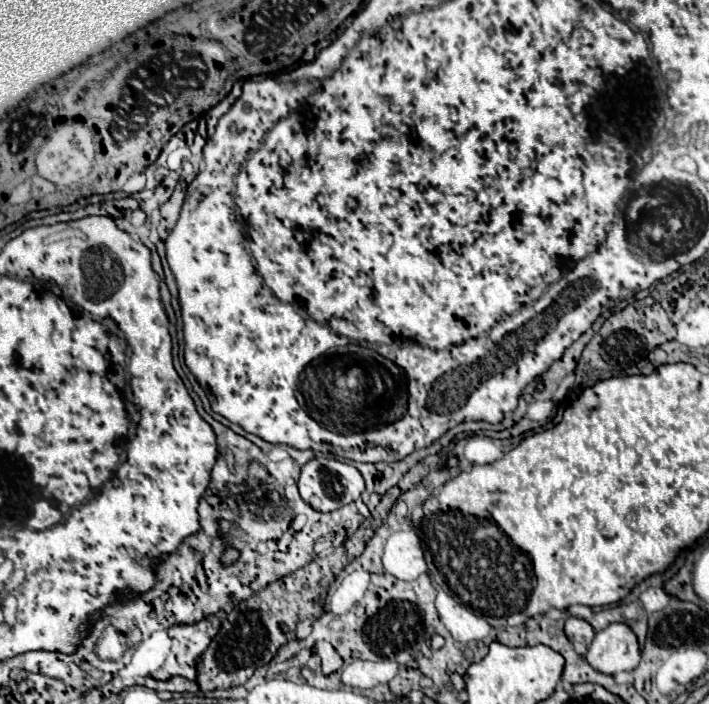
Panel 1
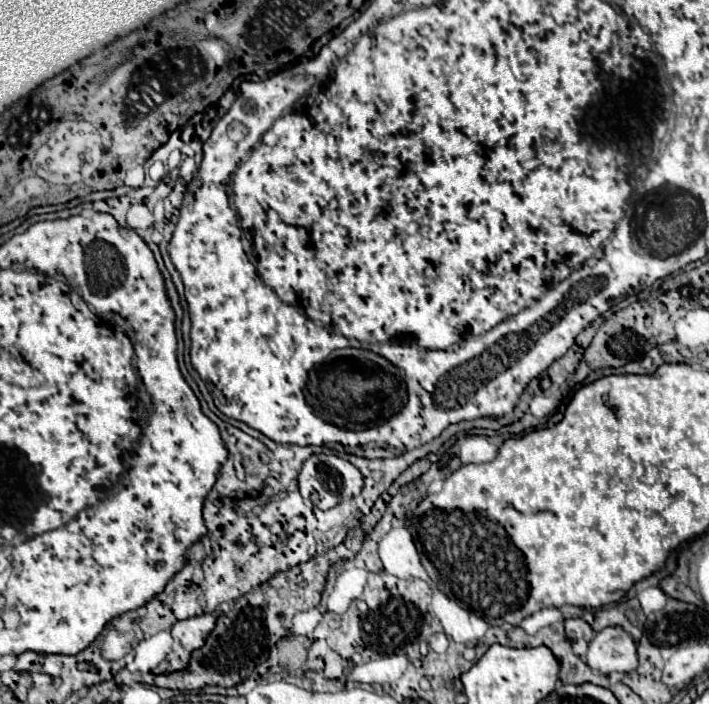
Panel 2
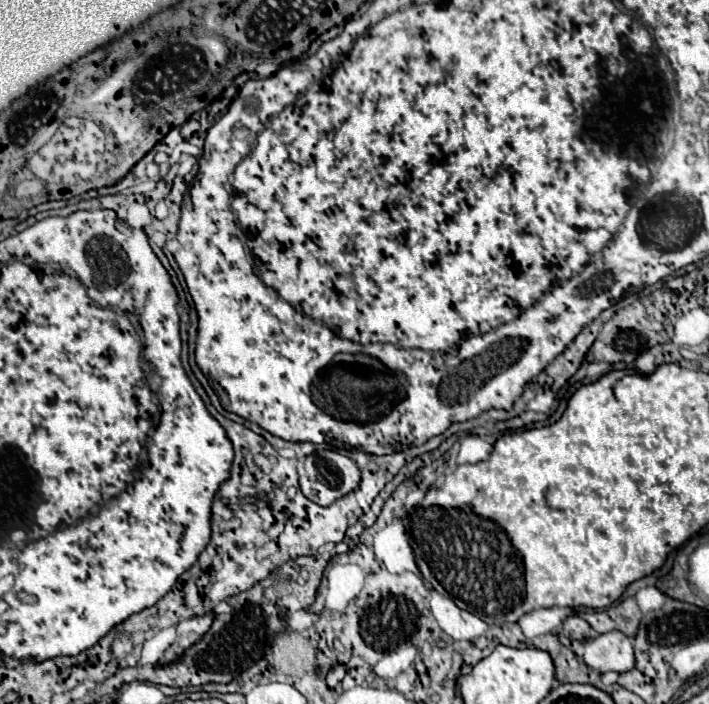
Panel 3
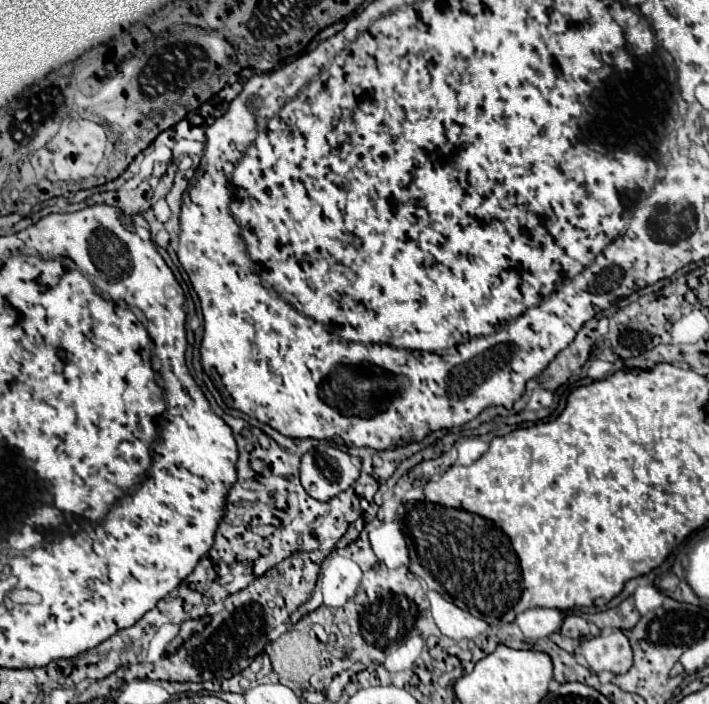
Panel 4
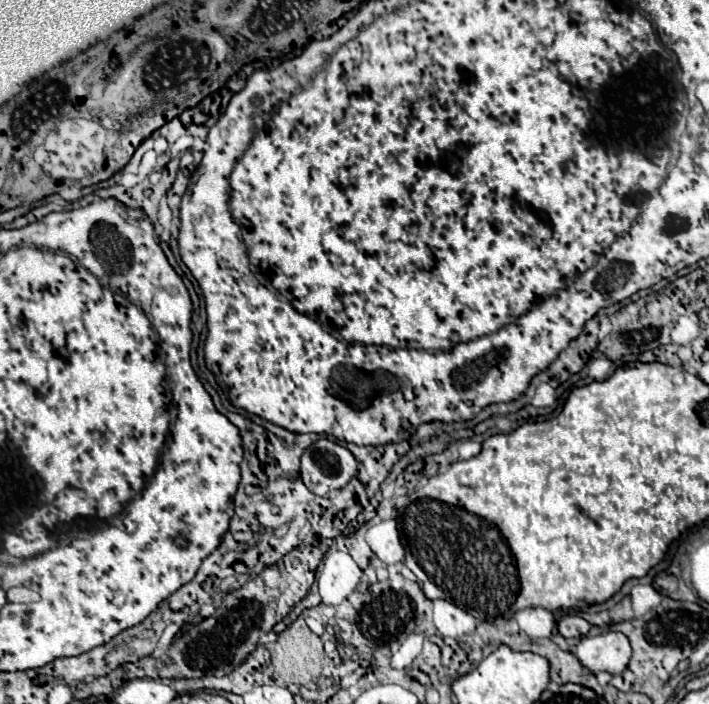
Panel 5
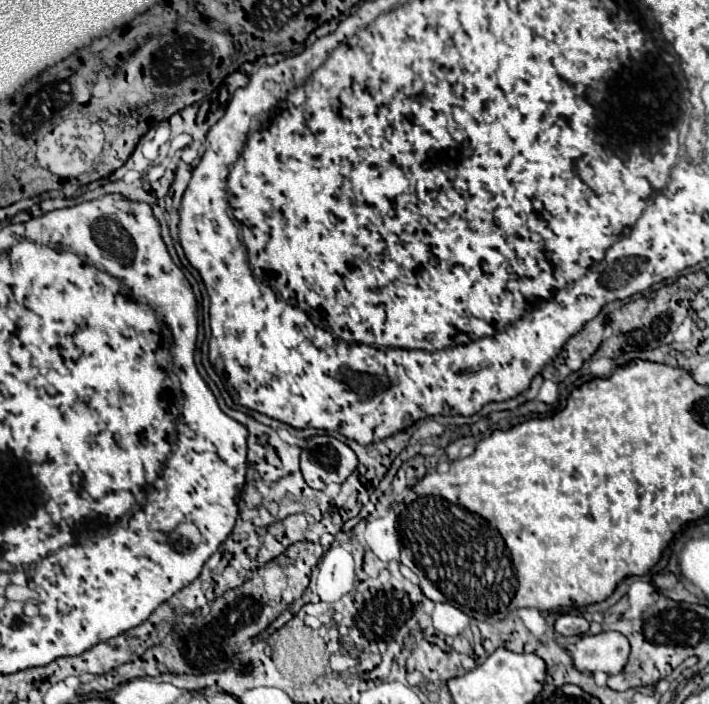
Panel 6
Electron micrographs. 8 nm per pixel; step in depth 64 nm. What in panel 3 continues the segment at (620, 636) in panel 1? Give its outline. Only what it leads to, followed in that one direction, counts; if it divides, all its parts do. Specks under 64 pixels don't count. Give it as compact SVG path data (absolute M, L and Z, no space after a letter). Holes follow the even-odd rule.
M618 630L600 634L598 638L586 642L584 662L600 672L628 672L634 668L632 640Z

